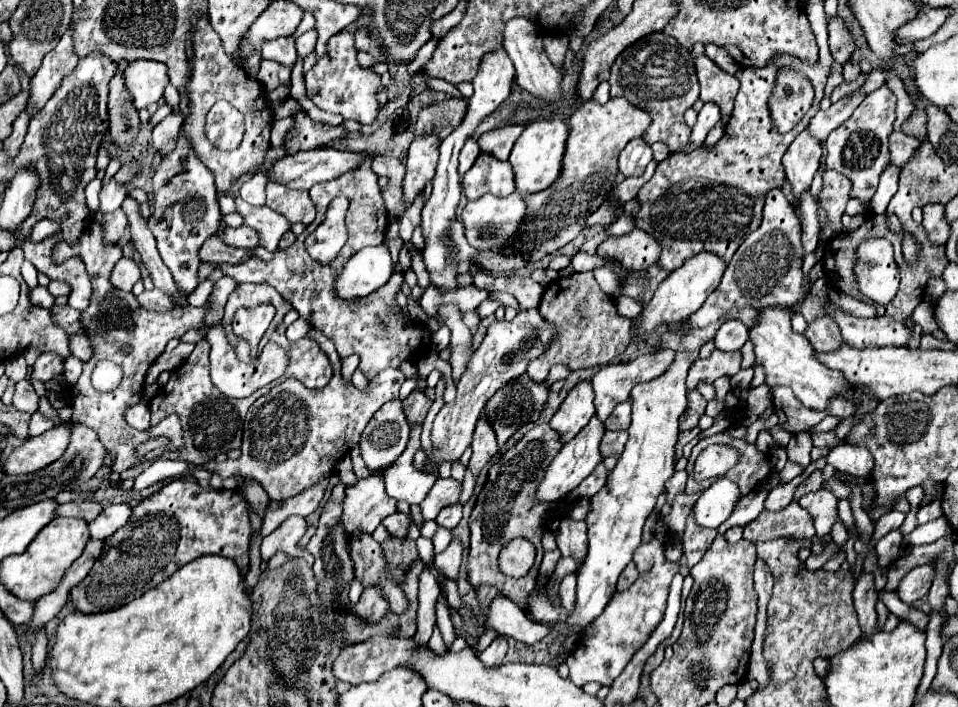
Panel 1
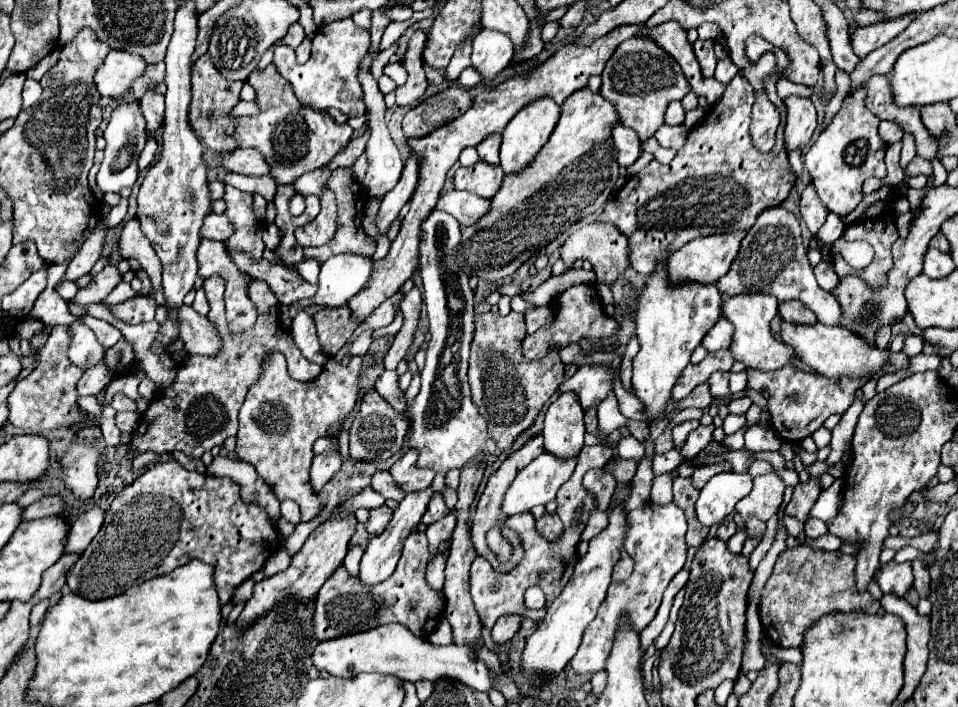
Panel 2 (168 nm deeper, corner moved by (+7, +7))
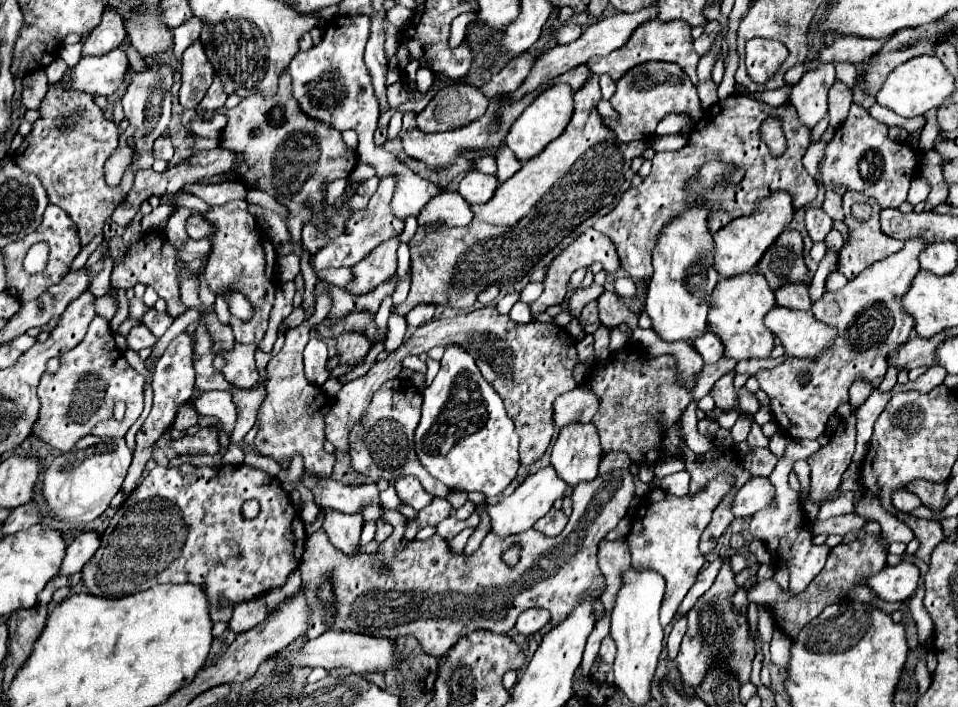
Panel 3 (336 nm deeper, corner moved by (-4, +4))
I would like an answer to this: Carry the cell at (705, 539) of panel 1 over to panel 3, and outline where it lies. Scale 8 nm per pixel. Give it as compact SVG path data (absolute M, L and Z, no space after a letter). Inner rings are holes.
M629 345L623 351L611 355L603 367L595 367L587 379L587 385L595 391L599 397L599 411L593 417L593 423L601 437L601 447L605 453L609 451L625 451L631 461L635 463L647 463L661 457L681 457L687 463L687 471L691 473L691 489L689 493L695 495L699 487L705 487L715 475L727 473L735 479L733 487L723 498L723 503L713 511L711 523L705 527L699 549L703 555L711 553L717 545L717 539L723 535L723 531L729 527L729 523L735 519L729 511L729 505L733 495L741 488L745 481L751 479L747 471L739 467L739 461L735 459L733 451L723 447L713 447L705 455L697 455L687 449L683 437L681 437L681 413L691 401L703 399L713 383L723 377L725 373L731 373L735 369L737 361L733 359L719 359L713 365L705 365L701 373L695 377L693 389L687 391L687 387L679 385L679 371L677 371L677 359L673 355L661 355L651 357L645 349L637 345Z

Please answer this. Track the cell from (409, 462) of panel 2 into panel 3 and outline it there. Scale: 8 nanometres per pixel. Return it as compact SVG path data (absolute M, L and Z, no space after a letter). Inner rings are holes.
M403 475L395 481L395 489L399 499L405 505L411 505L415 511L421 511L423 507L427 507L427 503L431 503L433 495L427 495L427 491L423 491L419 479L415 479L415 475Z

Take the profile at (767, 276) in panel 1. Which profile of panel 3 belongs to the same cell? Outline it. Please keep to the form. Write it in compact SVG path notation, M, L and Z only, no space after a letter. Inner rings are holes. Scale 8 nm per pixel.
M783 229L779 239L765 251L763 259L753 267L753 273L765 275L771 291L783 287L783 283L811 285L811 275L803 257L803 237L797 229Z

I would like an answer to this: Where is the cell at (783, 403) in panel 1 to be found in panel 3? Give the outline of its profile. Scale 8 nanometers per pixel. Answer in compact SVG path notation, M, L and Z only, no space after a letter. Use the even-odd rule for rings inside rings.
M915 235L915 239L907 239L899 253L873 263L843 289L823 293L823 297L813 303L813 315L839 329L839 337L833 347L819 359L789 357L783 365L761 369L757 373L759 385L769 397L775 421L789 437L817 439L825 432L827 419L833 417L841 405L849 403L849 385L857 379L869 381L875 389L881 385L887 373L887 355L907 343L909 333L915 327L911 315L903 311L903 295L921 271L919 251L923 251L923 247L927 247L923 237ZM787 385L795 385L799 389L791 389L789 393Z

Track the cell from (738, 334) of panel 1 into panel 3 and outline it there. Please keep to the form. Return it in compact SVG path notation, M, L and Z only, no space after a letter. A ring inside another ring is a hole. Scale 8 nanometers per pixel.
M705 333L703 337L695 339L693 347L703 357L705 363L715 363L715 361L719 361L723 357L723 343L715 333Z

